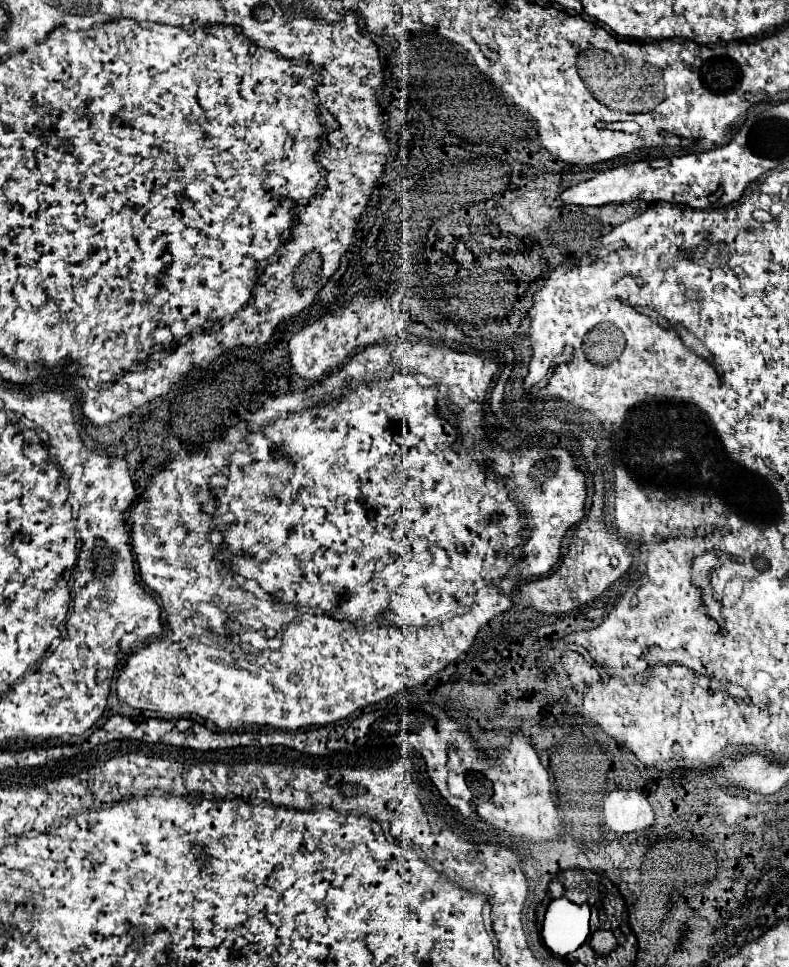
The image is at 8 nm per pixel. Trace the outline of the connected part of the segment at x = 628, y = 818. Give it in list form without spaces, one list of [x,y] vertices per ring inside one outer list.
[[[617,789],[606,795],[601,803],[603,822],[615,832],[633,832],[649,828],[655,820],[647,798],[636,790]]]

